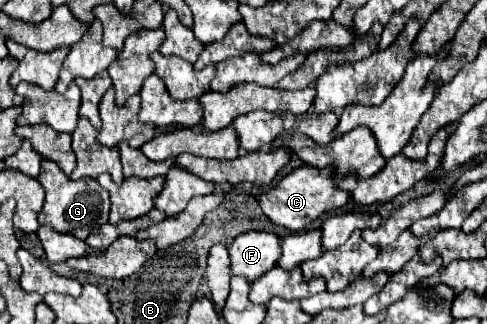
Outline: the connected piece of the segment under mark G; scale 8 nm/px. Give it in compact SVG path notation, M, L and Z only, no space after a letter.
M43 160L37 180L45 190L45 204L43 204L43 210L39 212L41 226L51 226L53 230L59 230L63 234L71 234L79 240L85 240L97 226L107 222L109 194L93 178L71 180L59 170L59 166L55 162Z

